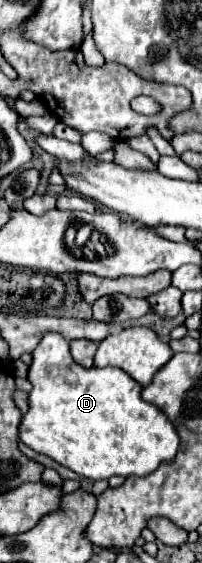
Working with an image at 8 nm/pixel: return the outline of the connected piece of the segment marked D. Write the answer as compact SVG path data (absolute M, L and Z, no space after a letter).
M46 333L46 337L42 337L42 341L38 343L38 347L32 351L32 363L30 363L30 369L28 369L28 381L32 383L32 391L28 393L28 411L22 415L22 421L20 421L20 427L18 427L18 437L24 445L28 445L30 449L34 449L36 453L40 455L46 455L50 459L54 459L56 463L72 469L74 473L86 477L86 479L92 479L92 481L98 481L98 479L110 479L112 475L122 475L122 477L128 477L128 475L148 475L152 473L162 461L172 461L174 459L174 453L178 451L178 435L174 433L174 425L170 425L168 417L154 405L150 403L144 403L140 399L140 391L142 391L142 385L138 385L130 375L126 375L124 371L120 371L118 367L82 367L78 363L74 363L74 359L70 357L70 349L68 349L68 341L60 335L60 333Z

